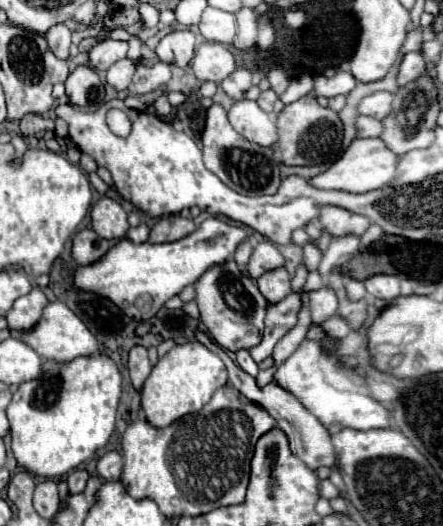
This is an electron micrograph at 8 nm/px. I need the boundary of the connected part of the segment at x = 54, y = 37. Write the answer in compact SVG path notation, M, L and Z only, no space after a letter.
M57 23L57 25L53 25L53 27L45 33L45 39L49 41L51 51L53 51L59 59L67 59L67 57L69 57L71 31L67 29L65 23Z

